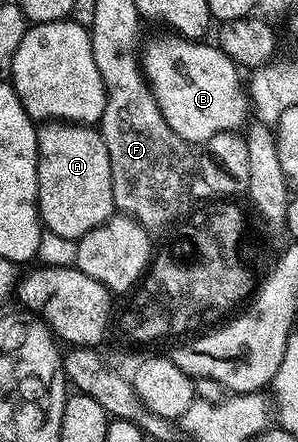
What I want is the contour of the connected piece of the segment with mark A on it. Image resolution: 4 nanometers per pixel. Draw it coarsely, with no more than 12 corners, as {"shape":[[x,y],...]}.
{"shape":[[95,127],[36,129],[47,231],[80,240],[117,211]]}

